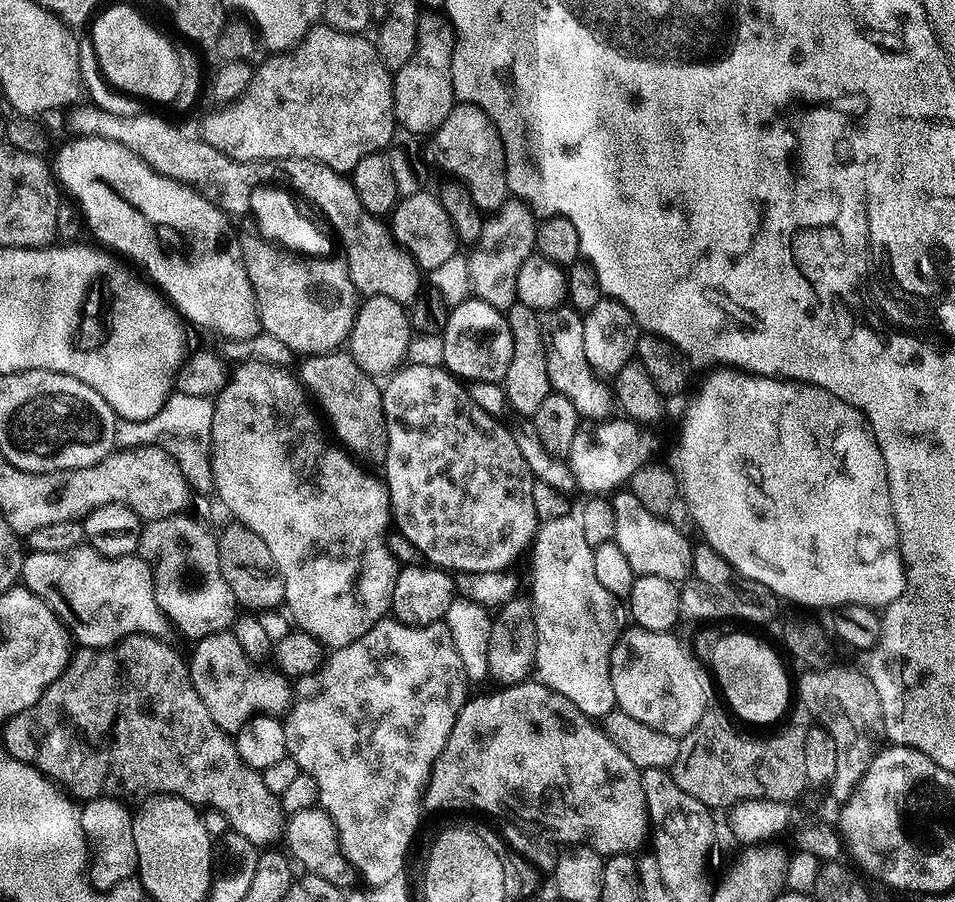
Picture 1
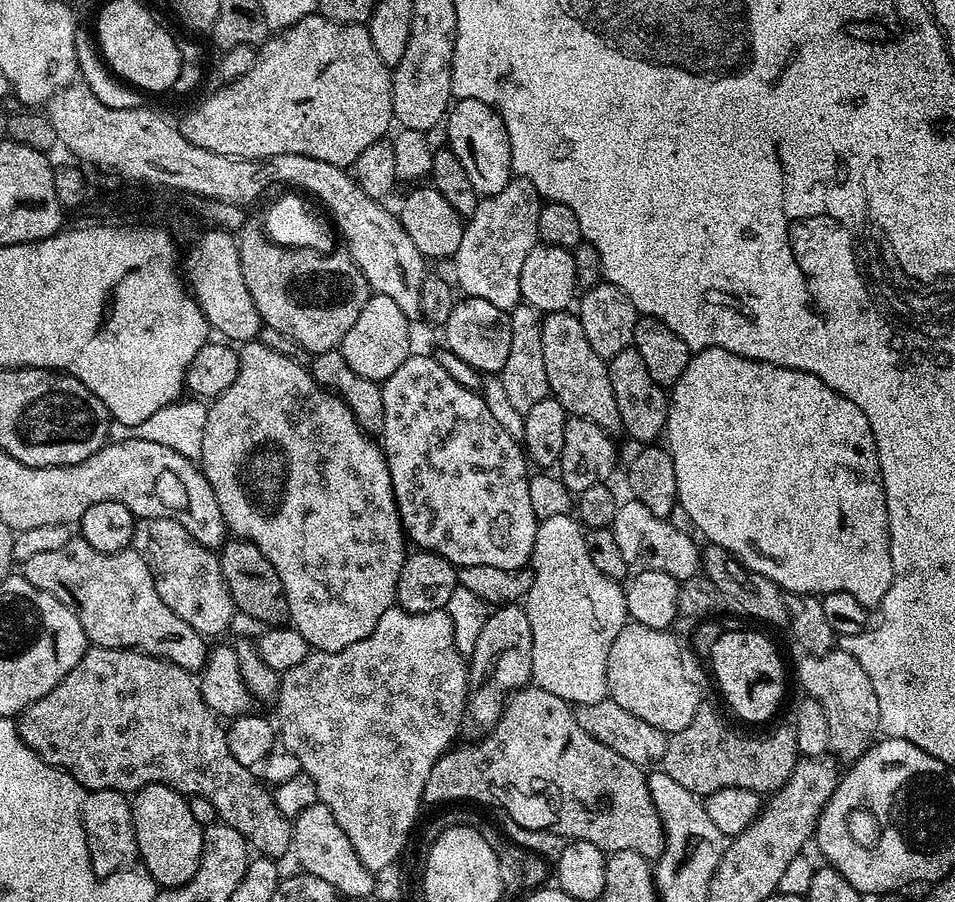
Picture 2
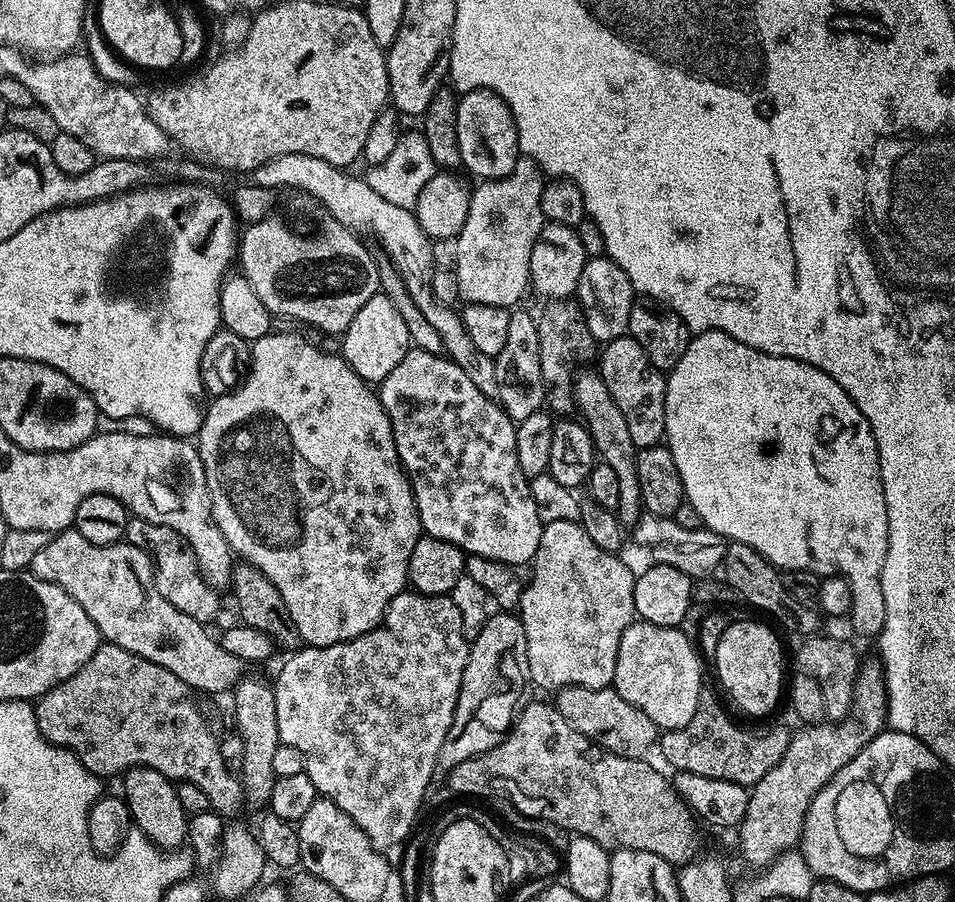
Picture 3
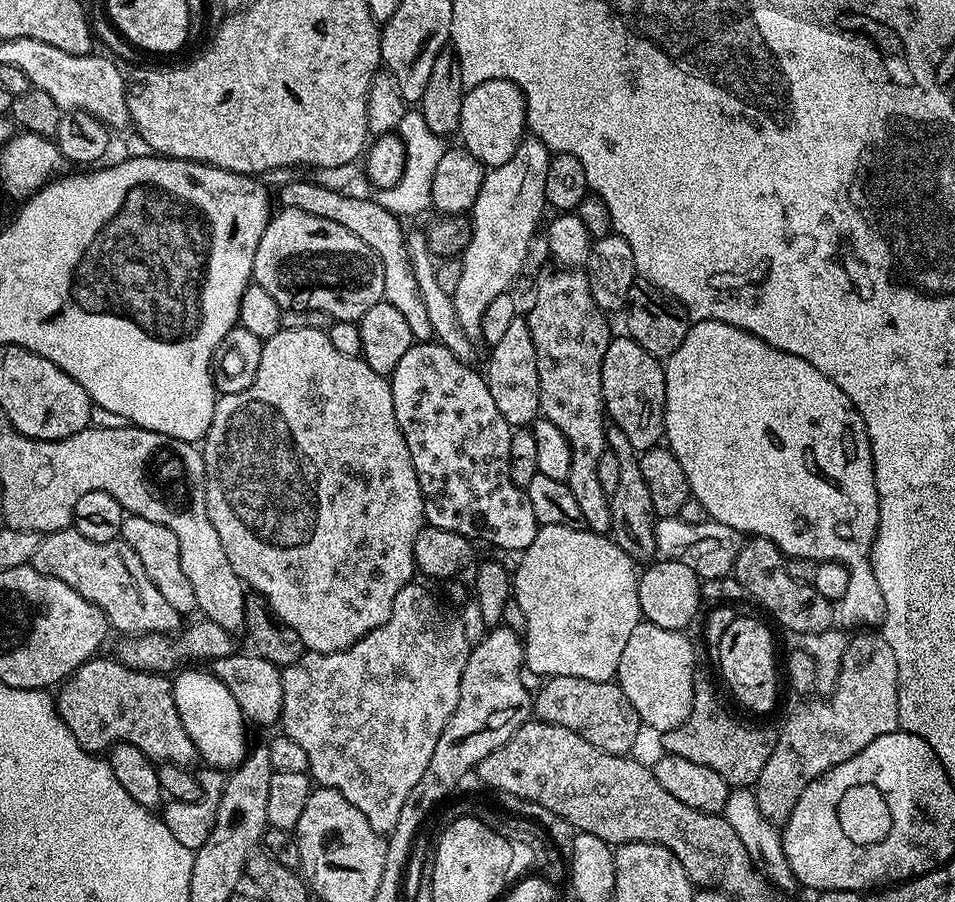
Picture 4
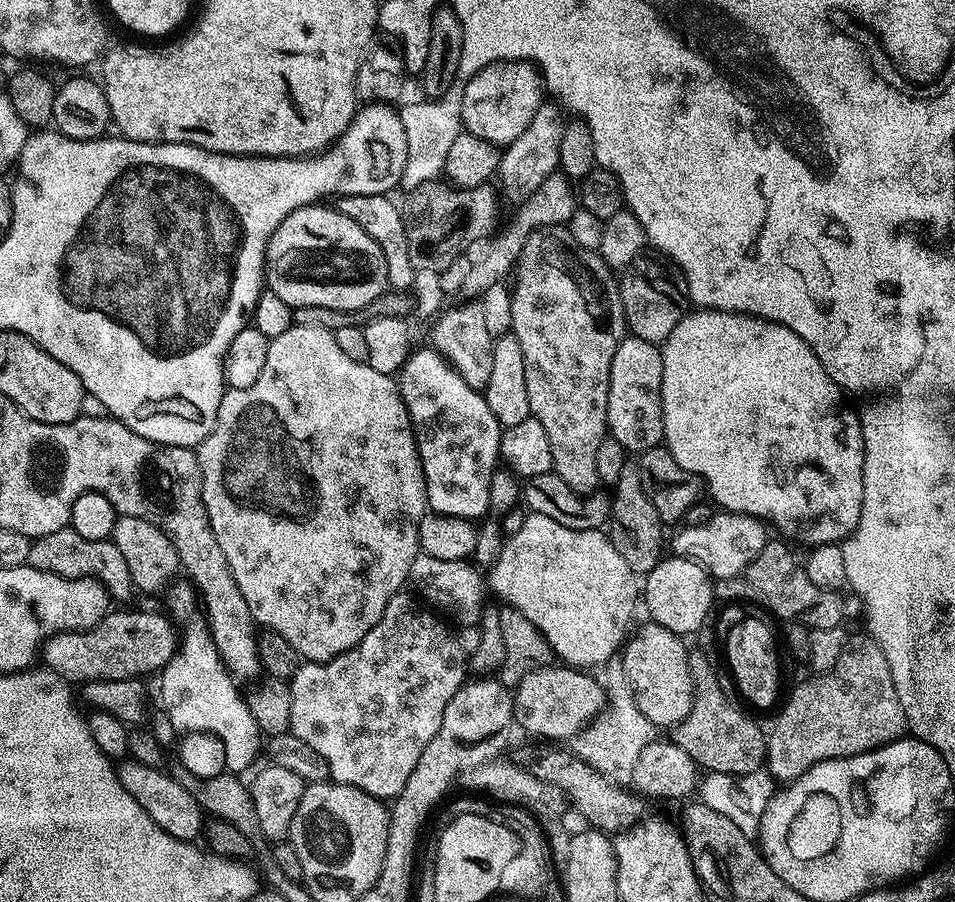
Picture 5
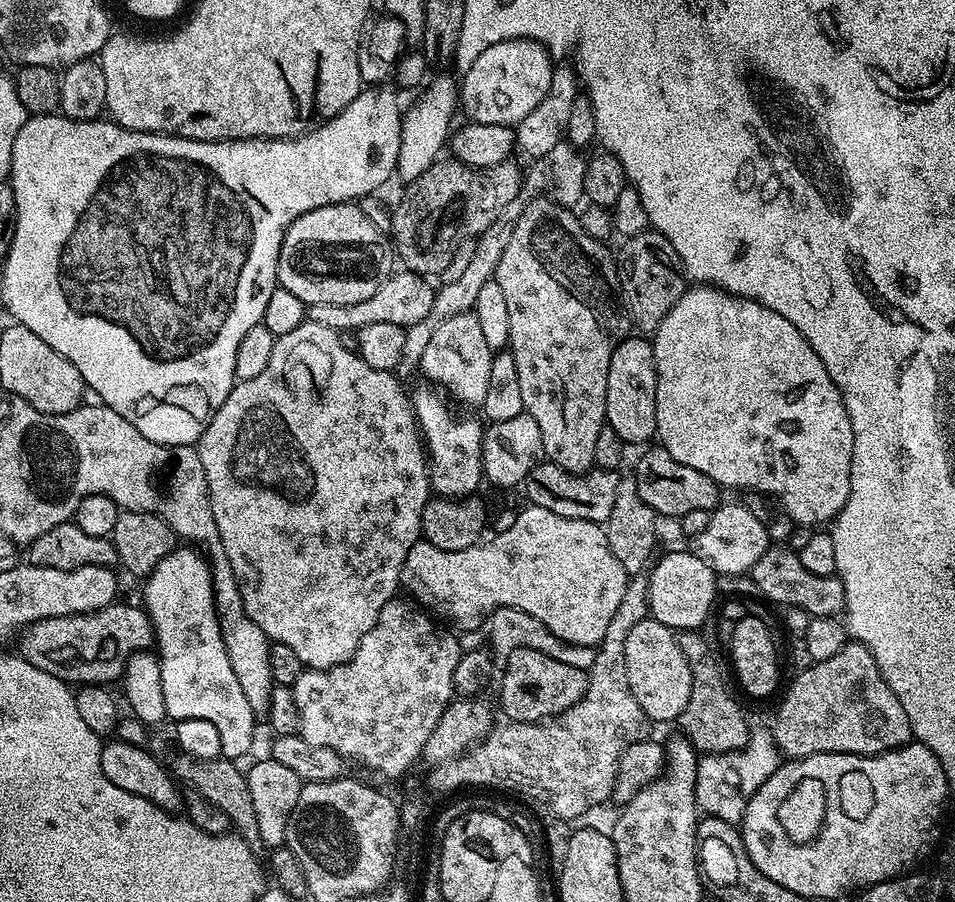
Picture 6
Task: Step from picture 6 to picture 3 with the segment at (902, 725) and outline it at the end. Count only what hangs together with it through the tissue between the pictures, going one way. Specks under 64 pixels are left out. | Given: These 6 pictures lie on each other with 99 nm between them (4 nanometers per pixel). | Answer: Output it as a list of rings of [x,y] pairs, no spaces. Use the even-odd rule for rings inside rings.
[[[872,658],[872,660],[865,659],[861,666],[856,671],[856,681],[854,682],[854,694],[852,695],[852,708],[849,710],[847,716],[843,720],[835,722],[821,722],[818,724],[809,724],[801,727],[800,733],[793,735],[789,739],[786,746],[786,754],[782,754],[782,762],[778,762],[778,766],[774,766],[774,770],[770,770],[770,774],[766,774],[766,778],[759,780],[757,784],[751,785],[748,794],[748,805],[746,806],[746,814],[744,820],[738,826],[738,833],[740,832],[740,856],[749,864],[750,867],[756,868],[755,870],[763,870],[770,864],[774,864],[776,859],[784,852],[791,852],[800,843],[800,835],[804,829],[804,823],[806,822],[806,810],[810,810],[810,802],[814,802],[814,798],[818,794],[818,790],[822,790],[822,786],[826,786],[826,782],[830,782],[830,778],[834,778],[834,774],[838,770],[842,770],[842,766],[846,766],[846,762],[850,762],[854,759],[862,749],[870,743],[873,738],[880,732],[885,731],[888,722],[888,691],[886,690],[886,682],[884,681],[884,666],[880,663],[879,659]]]

